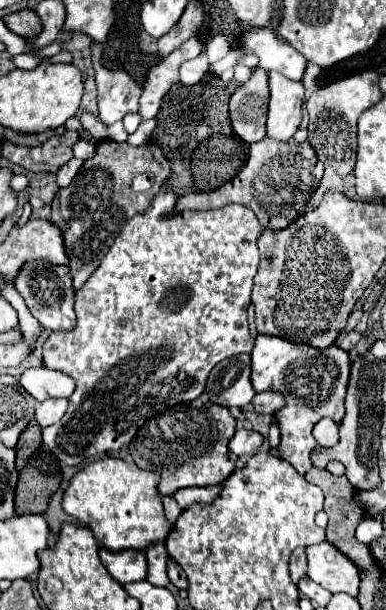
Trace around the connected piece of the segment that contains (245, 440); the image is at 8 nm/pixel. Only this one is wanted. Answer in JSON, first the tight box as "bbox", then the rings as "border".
{"bbox":[228,430,262,456],"border":[[[236,430],[236,436],[232,436],[228,448],[232,454],[236,456],[242,456],[242,454],[256,454],[260,444],[262,444],[262,434],[256,432],[256,430]]]}

